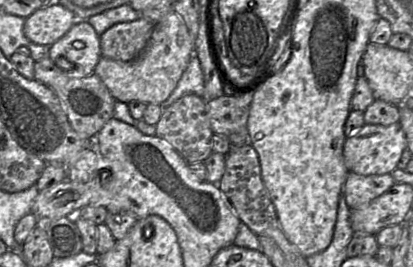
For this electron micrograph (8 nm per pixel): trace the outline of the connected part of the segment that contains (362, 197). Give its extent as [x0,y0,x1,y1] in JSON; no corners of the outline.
[342,172,395,209]

